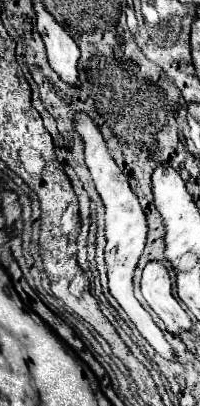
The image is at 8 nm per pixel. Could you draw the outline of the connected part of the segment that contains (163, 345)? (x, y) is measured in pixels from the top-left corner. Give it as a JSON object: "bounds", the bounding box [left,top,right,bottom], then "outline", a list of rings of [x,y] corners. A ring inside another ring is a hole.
{"bounds":[75,113,177,361],"outline":[[[79,113],[75,119],[75,129],[79,131],[79,135],[85,141],[85,163],[91,171],[93,183],[105,203],[105,237],[107,237],[107,247],[105,247],[105,265],[107,265],[107,279],[109,279],[109,293],[115,297],[115,301],[125,309],[125,313],[129,315],[129,319],[133,321],[133,325],[139,329],[139,333],[147,339],[147,343],[163,357],[173,361],[177,355],[173,351],[173,347],[169,345],[169,341],[165,339],[163,331],[157,327],[157,323],[151,319],[151,315],[143,309],[143,305],[135,299],[133,295],[133,273],[137,269],[137,261],[143,253],[145,247],[145,237],[147,237],[147,219],[145,213],[135,197],[135,193],[129,187],[127,177],[121,173],[121,169],[117,167],[117,163],[113,161],[113,157],[107,151],[107,145],[99,133],[99,129],[95,127],[95,123],[85,115]]]}

